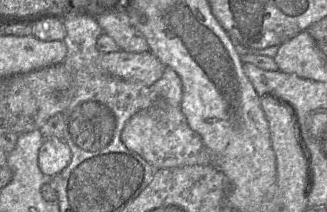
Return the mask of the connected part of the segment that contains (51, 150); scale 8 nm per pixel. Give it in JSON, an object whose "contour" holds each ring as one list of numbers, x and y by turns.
{"contour":[[55,137,45,138,39,149,38,165,41,172,47,177,53,177,66,168,72,159,69,146]]}

